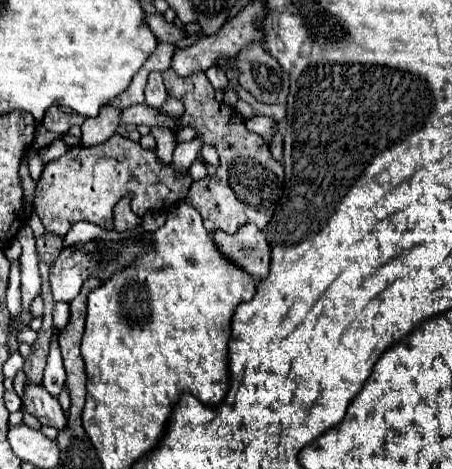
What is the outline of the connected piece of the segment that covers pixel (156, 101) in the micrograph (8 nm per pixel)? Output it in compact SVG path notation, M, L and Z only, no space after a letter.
M158 71L150 73L148 85L146 85L146 105L154 107L154 109L162 109L166 99L168 99L168 93L162 83L162 75Z

